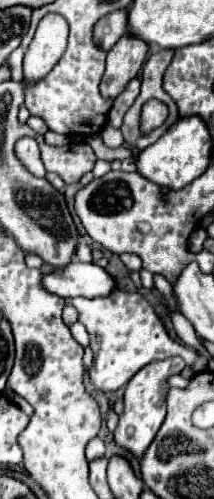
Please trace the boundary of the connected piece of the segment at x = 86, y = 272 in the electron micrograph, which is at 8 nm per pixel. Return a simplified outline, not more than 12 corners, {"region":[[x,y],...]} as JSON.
{"region":[[72,262],[44,274],[58,296],[102,298],[118,286],[98,264]]}

